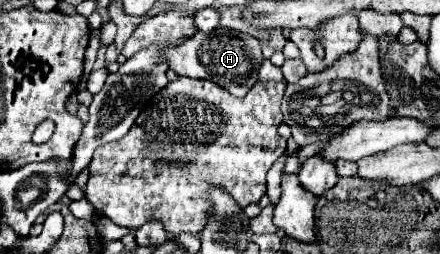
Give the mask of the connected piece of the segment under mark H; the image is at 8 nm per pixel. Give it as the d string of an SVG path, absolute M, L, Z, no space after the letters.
M217 26L209 34L197 32L195 36L187 38L177 50L167 50L165 60L169 60L171 70L175 70L179 76L189 76L197 80L209 80L229 94L243 98L255 82L259 82L259 68L263 64L263 54L261 54L261 42L247 34L247 32L237 32L227 26Z

